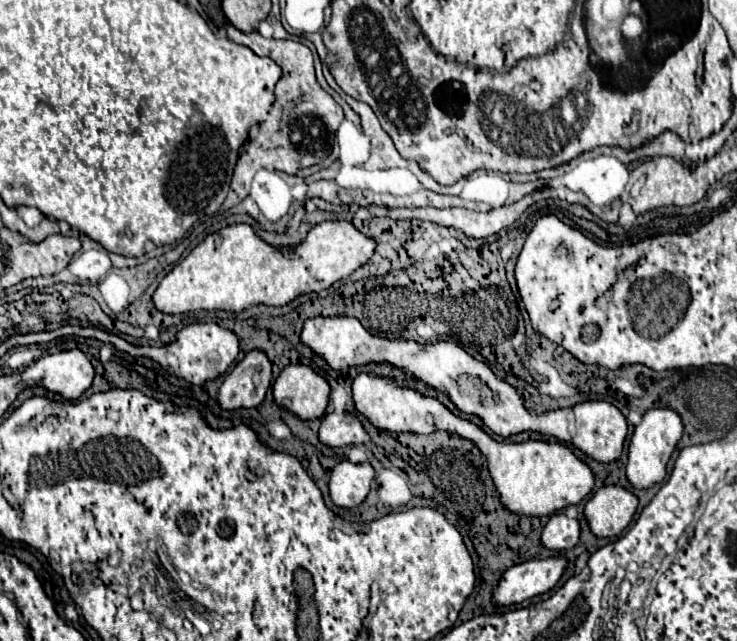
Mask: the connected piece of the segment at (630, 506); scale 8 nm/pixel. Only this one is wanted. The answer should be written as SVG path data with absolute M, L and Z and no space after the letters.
M602 486L588 500L584 514L598 538L618 536L632 522L638 508L638 496L624 486Z

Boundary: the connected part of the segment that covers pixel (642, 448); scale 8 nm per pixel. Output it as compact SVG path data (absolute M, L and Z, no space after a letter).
M654 408L642 416L642 422L636 426L632 434L630 448L628 448L628 464L626 464L626 478L632 482L634 488L650 488L652 484L658 484L666 478L668 474L666 464L676 444L680 442L682 432L684 432L684 426L678 412L670 408Z

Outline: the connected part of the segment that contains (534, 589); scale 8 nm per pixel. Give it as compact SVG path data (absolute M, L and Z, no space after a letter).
M550 556L544 560L532 558L508 568L494 590L496 606L510 606L538 594L546 594L566 572L568 560L564 556Z

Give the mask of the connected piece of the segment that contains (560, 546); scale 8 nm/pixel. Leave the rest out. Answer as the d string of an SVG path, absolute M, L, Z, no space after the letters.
M556 512L554 516L550 516L542 532L542 544L550 550L568 550L576 546L578 538L580 538L580 520L570 518L564 512Z

